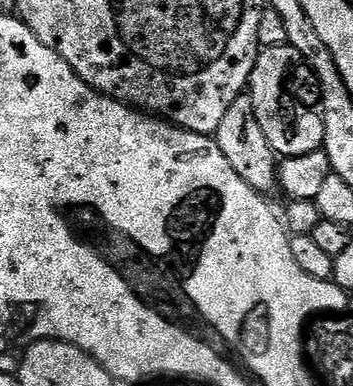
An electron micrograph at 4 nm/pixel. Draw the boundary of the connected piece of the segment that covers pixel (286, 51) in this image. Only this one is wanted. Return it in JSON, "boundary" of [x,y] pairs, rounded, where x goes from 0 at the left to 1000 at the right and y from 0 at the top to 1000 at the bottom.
{"boundary":[[[819,114],[734,127],[703,225],[703,249],[725,280],[725,311],[737,311],[737,332],[748,332],[748,352],[779,402],[799,409],[861,404],[873,394],[909,389],[918,378],[909,293],[898,282],[875,285],[867,275],[844,275],[841,259],[810,236],[810,199],[822,192],[822,171],[853,161],[850,135],[839,135],[839,124]]]}

